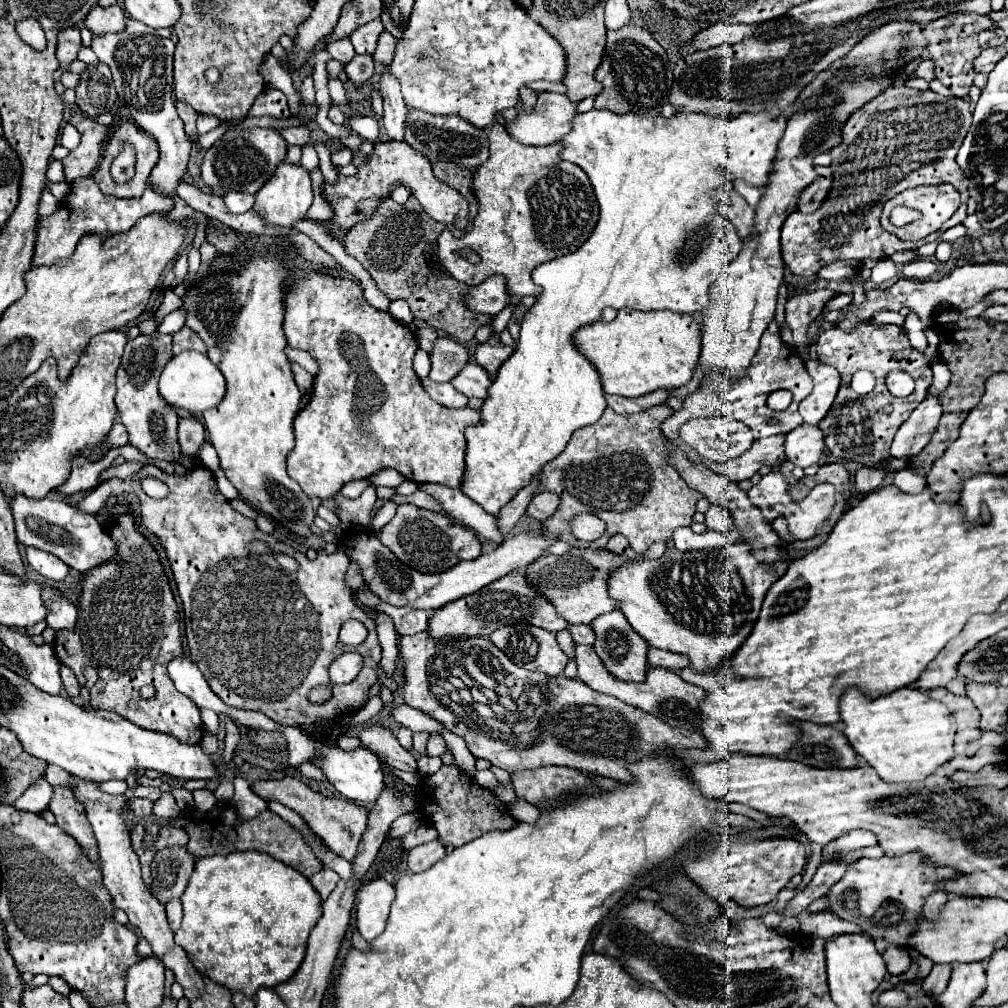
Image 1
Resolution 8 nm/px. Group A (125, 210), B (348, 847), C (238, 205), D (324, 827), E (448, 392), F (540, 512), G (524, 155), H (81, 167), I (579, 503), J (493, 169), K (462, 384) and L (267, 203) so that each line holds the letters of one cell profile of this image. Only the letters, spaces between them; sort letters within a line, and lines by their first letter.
A
B D
C
E
F
G J
H
I
K
L

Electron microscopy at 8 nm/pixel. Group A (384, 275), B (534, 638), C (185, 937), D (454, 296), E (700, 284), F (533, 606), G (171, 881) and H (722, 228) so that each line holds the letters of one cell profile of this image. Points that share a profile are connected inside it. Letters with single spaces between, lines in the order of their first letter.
A D
B
C
E H
F
G

